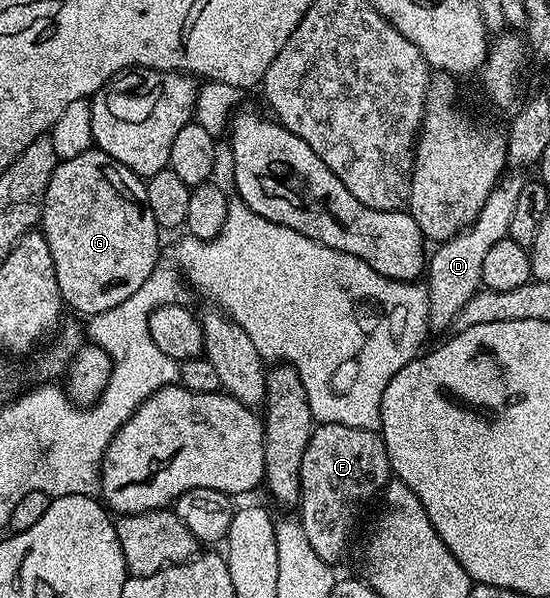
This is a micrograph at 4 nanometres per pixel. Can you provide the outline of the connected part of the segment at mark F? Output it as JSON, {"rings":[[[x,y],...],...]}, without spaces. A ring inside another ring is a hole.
{"rings":[[[340,424],[316,427],[309,438],[309,446],[305,446],[305,458],[301,458],[297,519],[317,558],[332,566],[338,565],[338,560],[347,552],[347,543],[363,503],[373,499],[378,492],[380,495],[392,476],[387,446],[379,432]]]}

